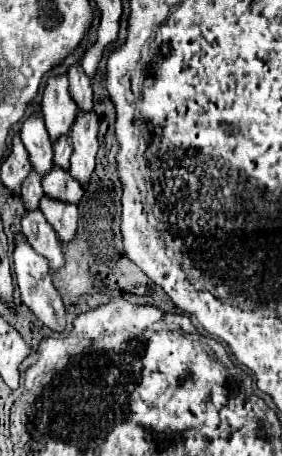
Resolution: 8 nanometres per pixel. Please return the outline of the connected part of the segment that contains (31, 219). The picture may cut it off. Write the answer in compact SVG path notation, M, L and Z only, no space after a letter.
M39 208L27 210L23 214L21 230L29 238L29 244L49 260L51 268L57 270L63 266L63 254L61 254L61 244L57 240L57 234L51 232L49 222L45 222L43 212Z

